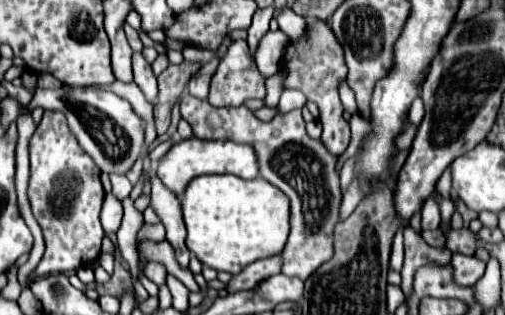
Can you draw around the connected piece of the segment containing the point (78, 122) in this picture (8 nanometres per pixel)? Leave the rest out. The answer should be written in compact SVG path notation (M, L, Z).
M72 86L72 90L56 88L56 90L42 90L36 88L30 100L32 108L42 106L46 110L62 110L68 118L68 126L78 138L80 146L94 158L106 174L120 174L124 176L134 162L138 160L144 148L144 122L132 110L130 102L112 94L112 92L98 92L80 86Z

